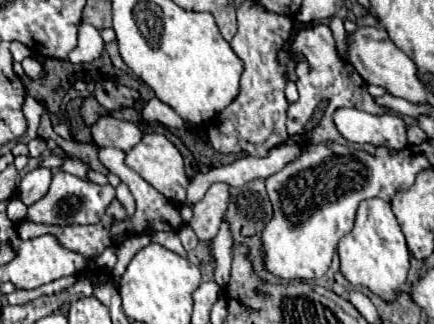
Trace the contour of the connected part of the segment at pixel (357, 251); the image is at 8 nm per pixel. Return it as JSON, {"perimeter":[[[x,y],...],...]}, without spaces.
{"perimeter":[[[367,198],[359,204],[353,230],[339,240],[339,258],[341,272],[351,284],[361,284],[383,300],[393,300],[399,294],[409,272],[409,250],[389,202]]]}

